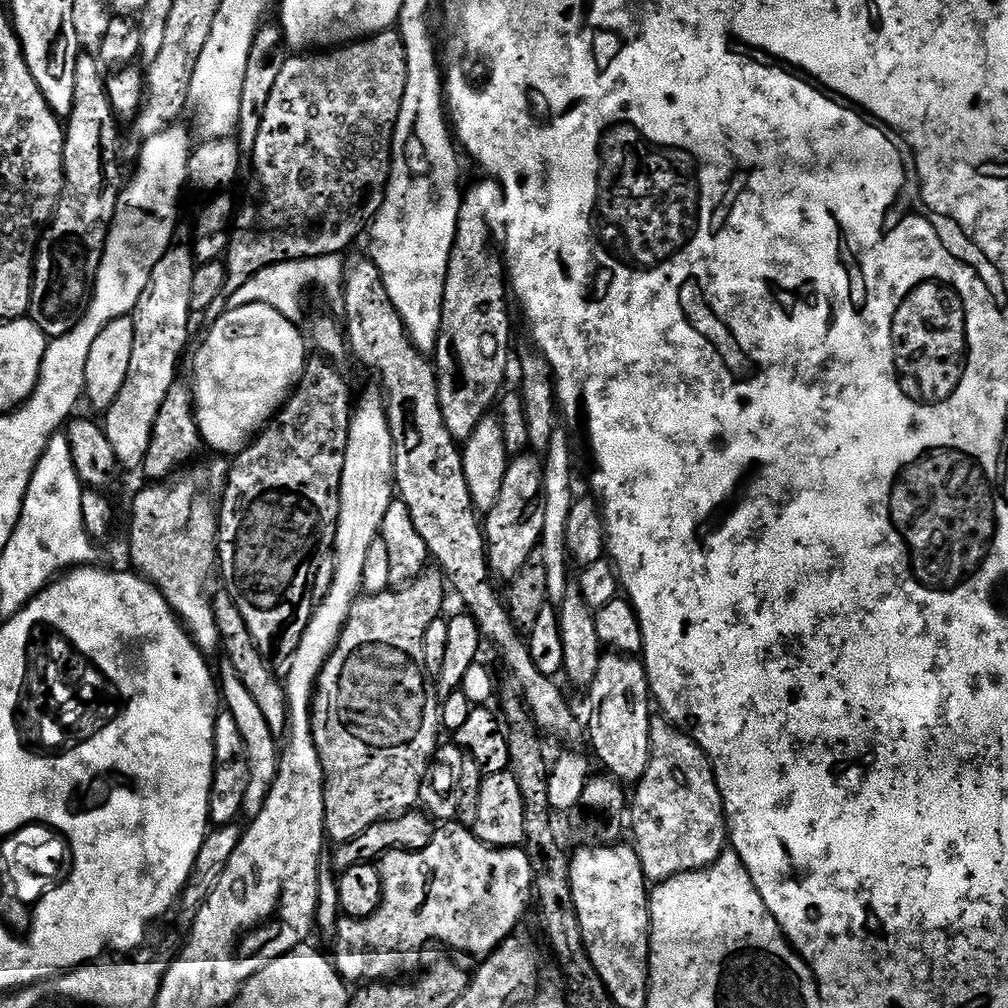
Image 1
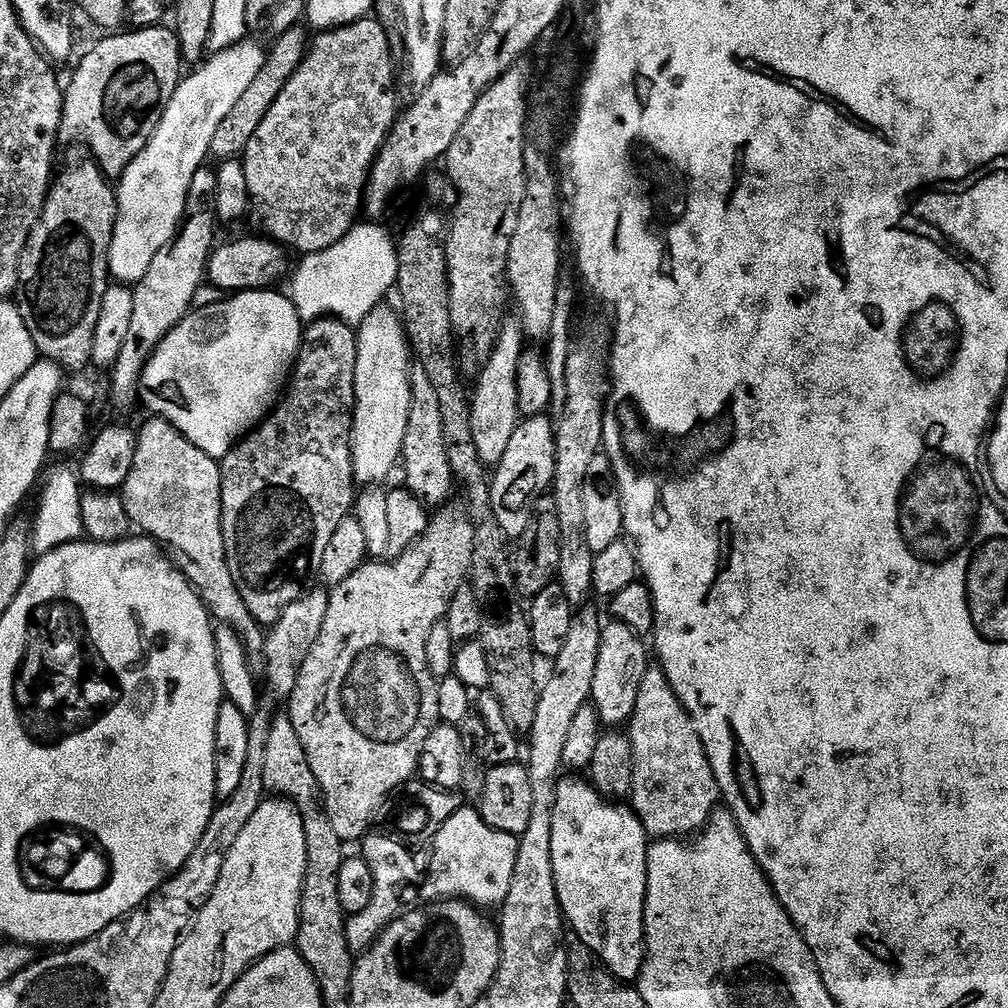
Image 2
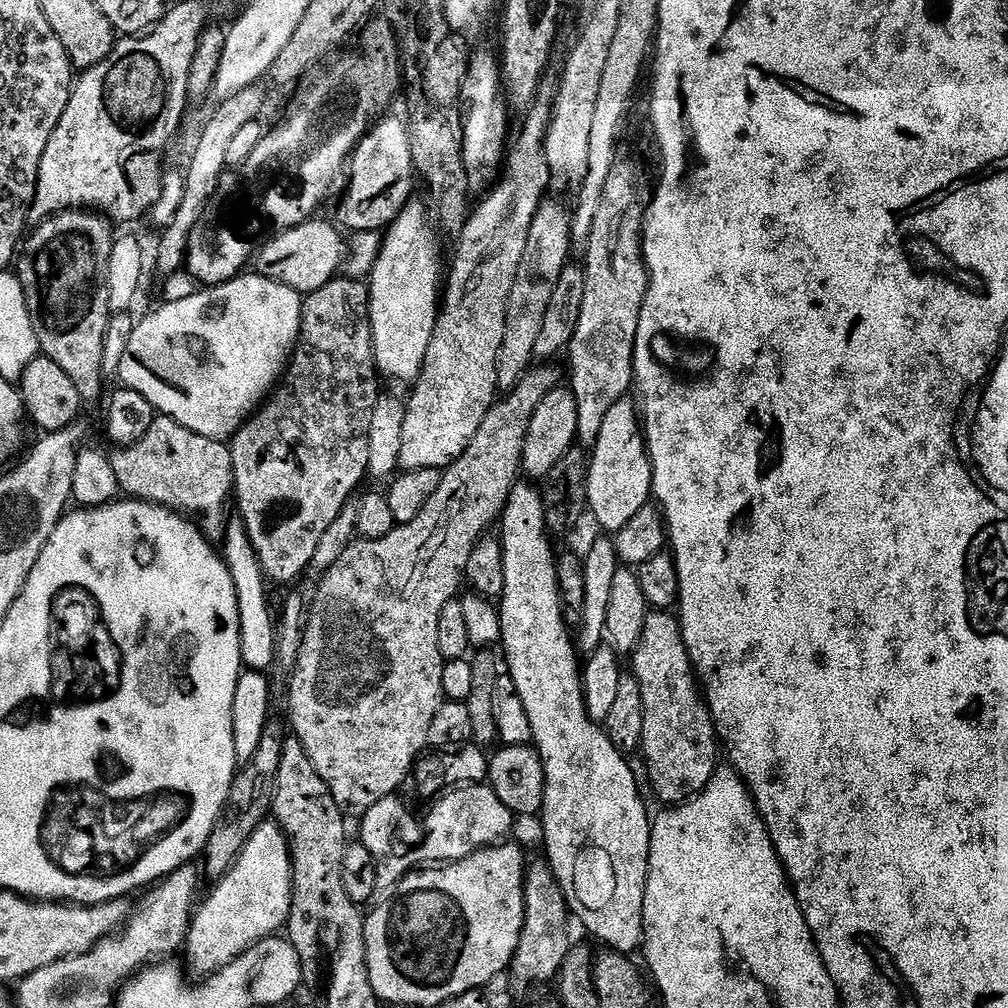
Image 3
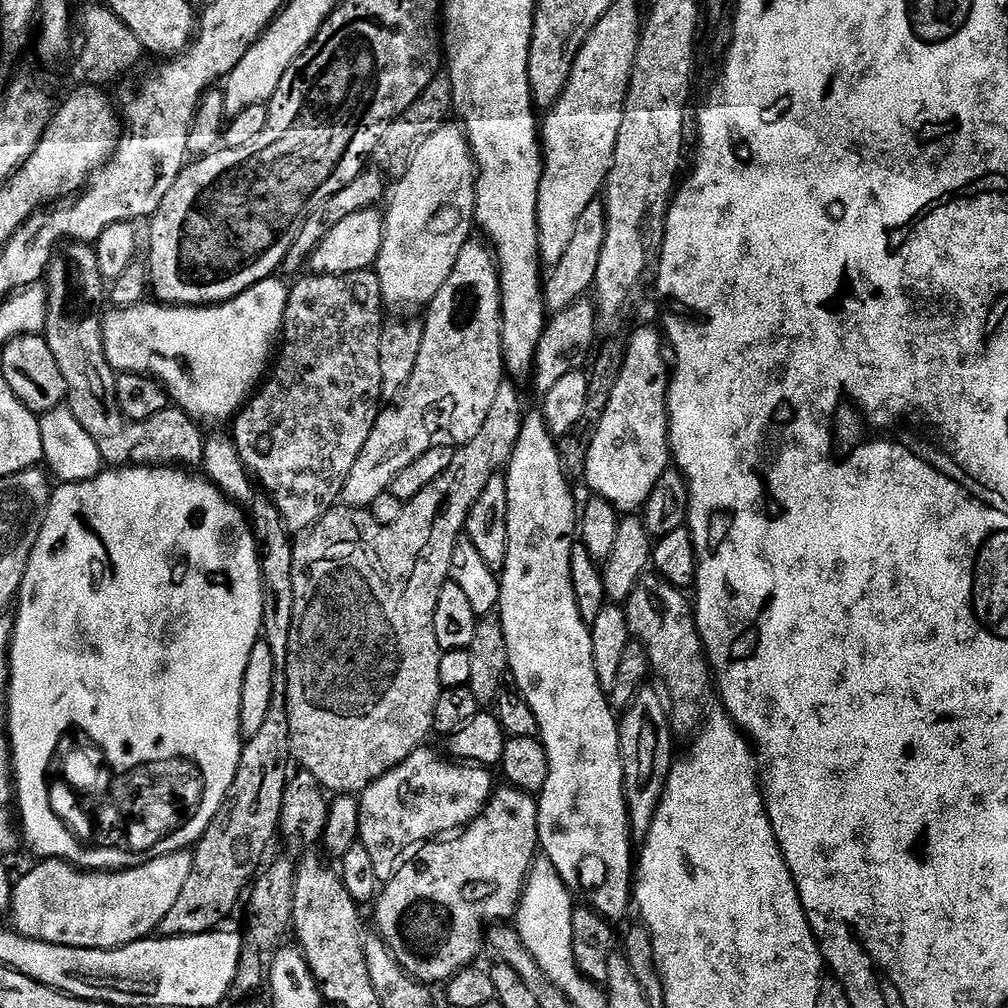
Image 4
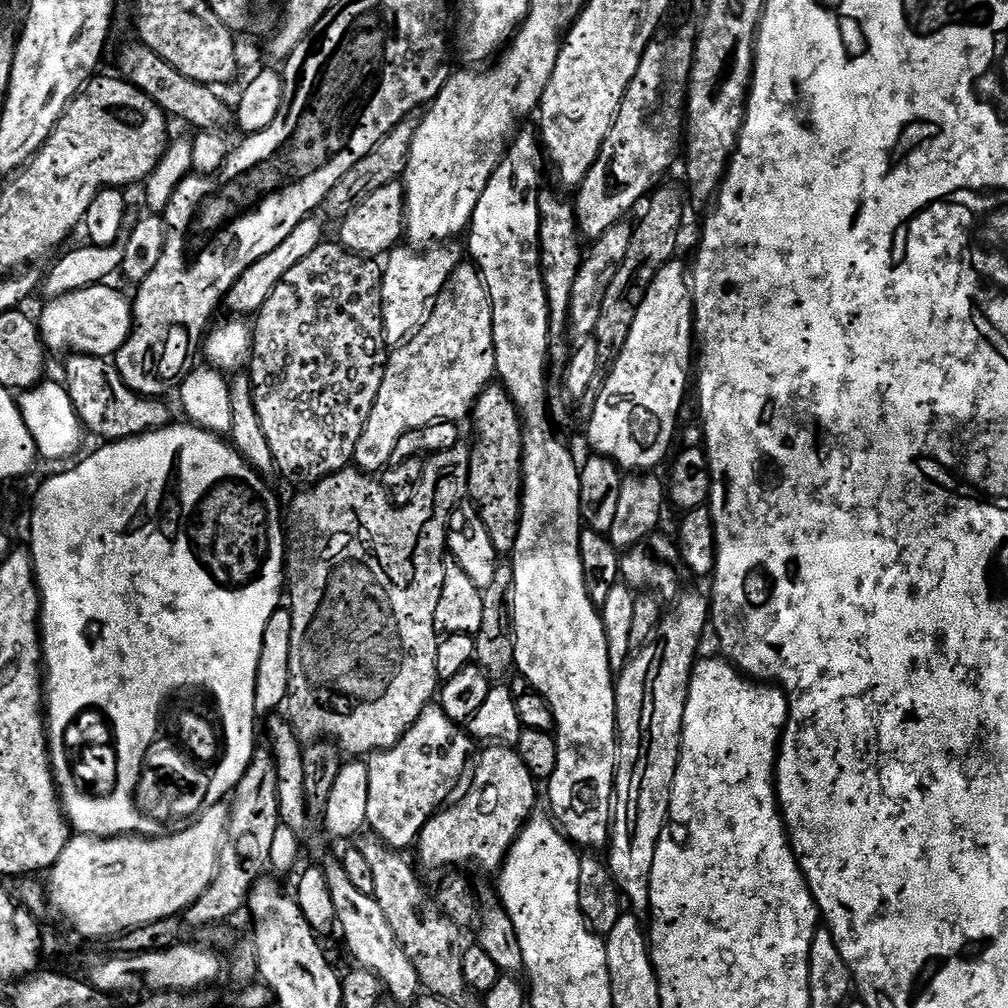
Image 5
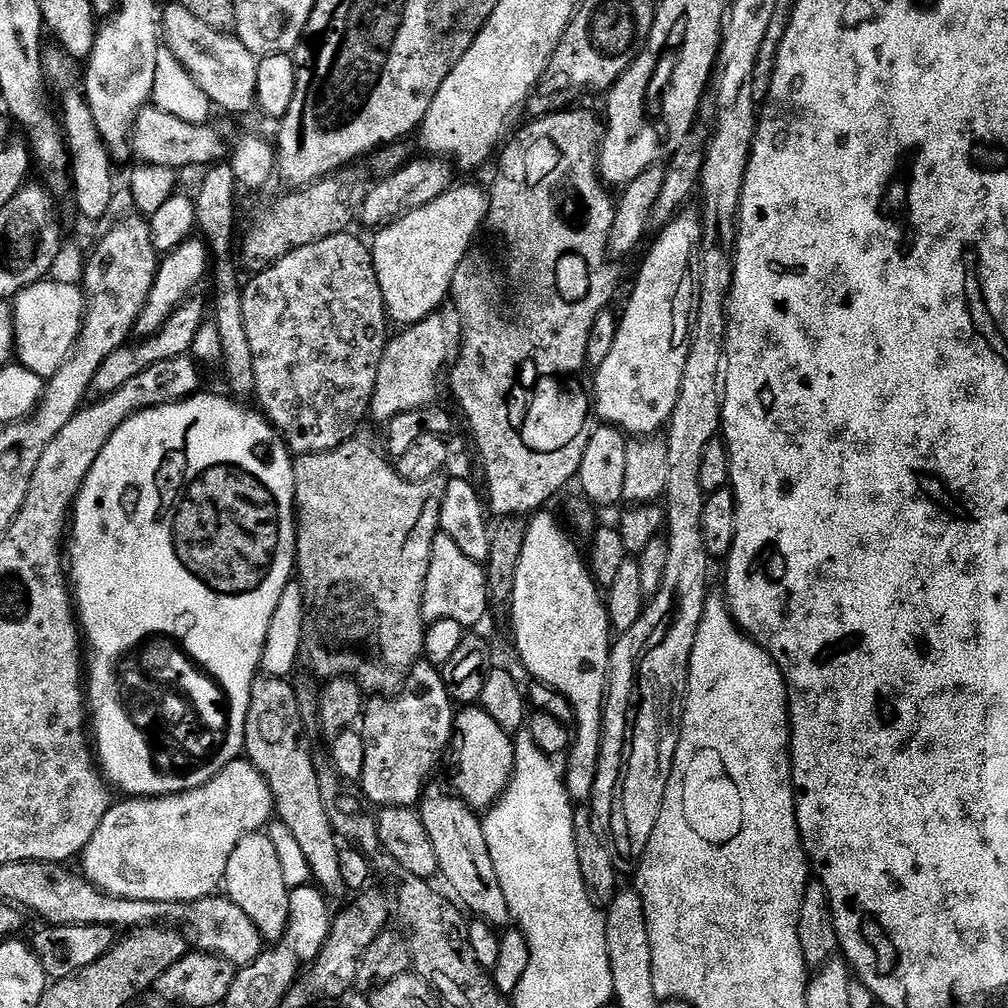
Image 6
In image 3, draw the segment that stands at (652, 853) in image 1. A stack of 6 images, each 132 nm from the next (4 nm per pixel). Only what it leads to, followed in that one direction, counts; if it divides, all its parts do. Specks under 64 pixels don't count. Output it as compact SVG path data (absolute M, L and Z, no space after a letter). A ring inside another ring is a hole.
M652 610L649 611L647 618L642 626L642 636L638 642L638 646L630 654L632 660L631 675L635 676L636 682L640 687L642 694L642 738L640 739L640 748L644 752L644 760L648 763L648 780L652 783L652 788L656 791L658 799L664 803L664 806L675 806L678 804L687 804L693 796L699 794L705 786L710 782L710 778L716 773L718 761L716 761L716 748L718 752L718 737L716 735L716 724L712 721L712 715L708 709L705 697L702 695L701 685L698 683L698 677L694 671L694 665L689 659L689 654L684 649L684 639L680 633L679 619L671 611L668 610Z

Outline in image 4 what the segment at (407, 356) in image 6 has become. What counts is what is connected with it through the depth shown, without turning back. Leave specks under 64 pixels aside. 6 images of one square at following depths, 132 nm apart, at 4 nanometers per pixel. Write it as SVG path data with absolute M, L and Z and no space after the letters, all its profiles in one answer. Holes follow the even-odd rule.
M469 238L466 246L462 246L462 254L458 254L458 262L454 262L454 270L450 270L450 278L446 278L446 286L442 286L431 304L427 305L428 317L422 320L422 350L418 350L414 374L410 374L410 382L393 403L397 404L381 411L374 422L374 430L370 430L370 438L366 438L366 446L362 446L362 454L358 454L358 462L354 462L350 474L346 474L342 500L349 508L367 509L374 498L389 491L394 478L398 478L398 474L402 474L402 470L406 470L414 458L426 454L426 450L434 450L434 446L452 448L469 444L478 430L482 430L482 422L486 422L486 414L490 414L490 405L498 394L498 386L506 382L500 271L496 268L496 257L491 247L477 240Z

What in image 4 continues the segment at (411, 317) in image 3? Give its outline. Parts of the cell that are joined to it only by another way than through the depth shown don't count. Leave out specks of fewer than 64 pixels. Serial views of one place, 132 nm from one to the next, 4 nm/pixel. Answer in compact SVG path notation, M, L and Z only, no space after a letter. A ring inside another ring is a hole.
M449 122L434 134L430 134L430 138L426 138L426 142L418 146L410 166L393 184L396 185L393 188L391 185L390 195L386 200L388 208L383 209L384 237L374 271L384 295L384 303L389 309L423 309L431 304L438 290L446 286L446 278L450 278L450 270L454 270L454 262L458 262L462 246L466 246L474 232L476 161L472 159L472 147L468 145L463 127Z

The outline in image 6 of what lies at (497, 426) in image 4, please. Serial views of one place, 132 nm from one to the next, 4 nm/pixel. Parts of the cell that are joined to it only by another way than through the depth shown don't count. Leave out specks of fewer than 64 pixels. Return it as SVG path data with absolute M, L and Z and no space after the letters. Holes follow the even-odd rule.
M353 438L334 450L300 456L294 470L295 571L306 598L302 656L312 667L313 677L327 682L336 676L351 676L368 694L397 691L407 680L409 670L423 657L424 583L434 538L440 532L442 498L446 498L449 482L444 474L426 478L426 482L406 482L381 456L360 438Z

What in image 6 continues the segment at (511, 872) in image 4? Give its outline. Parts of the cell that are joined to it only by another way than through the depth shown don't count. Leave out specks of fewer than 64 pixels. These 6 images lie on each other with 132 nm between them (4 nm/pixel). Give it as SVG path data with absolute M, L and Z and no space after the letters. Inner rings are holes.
M464 706L456 712L454 725L454 752L456 748L456 772L450 781L457 796L477 810L487 810L507 790L514 774L514 750L516 741L486 710L479 706Z

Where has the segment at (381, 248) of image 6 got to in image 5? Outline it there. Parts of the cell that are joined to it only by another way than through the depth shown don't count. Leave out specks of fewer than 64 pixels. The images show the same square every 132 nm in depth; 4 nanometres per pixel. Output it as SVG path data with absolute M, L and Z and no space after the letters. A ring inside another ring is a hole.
M397 246L387 253L382 264L382 318L384 338L389 345L405 344L427 322L434 301L440 297L450 274L462 262L462 252L460 256L459 250L452 247L456 246L437 246L427 250Z

